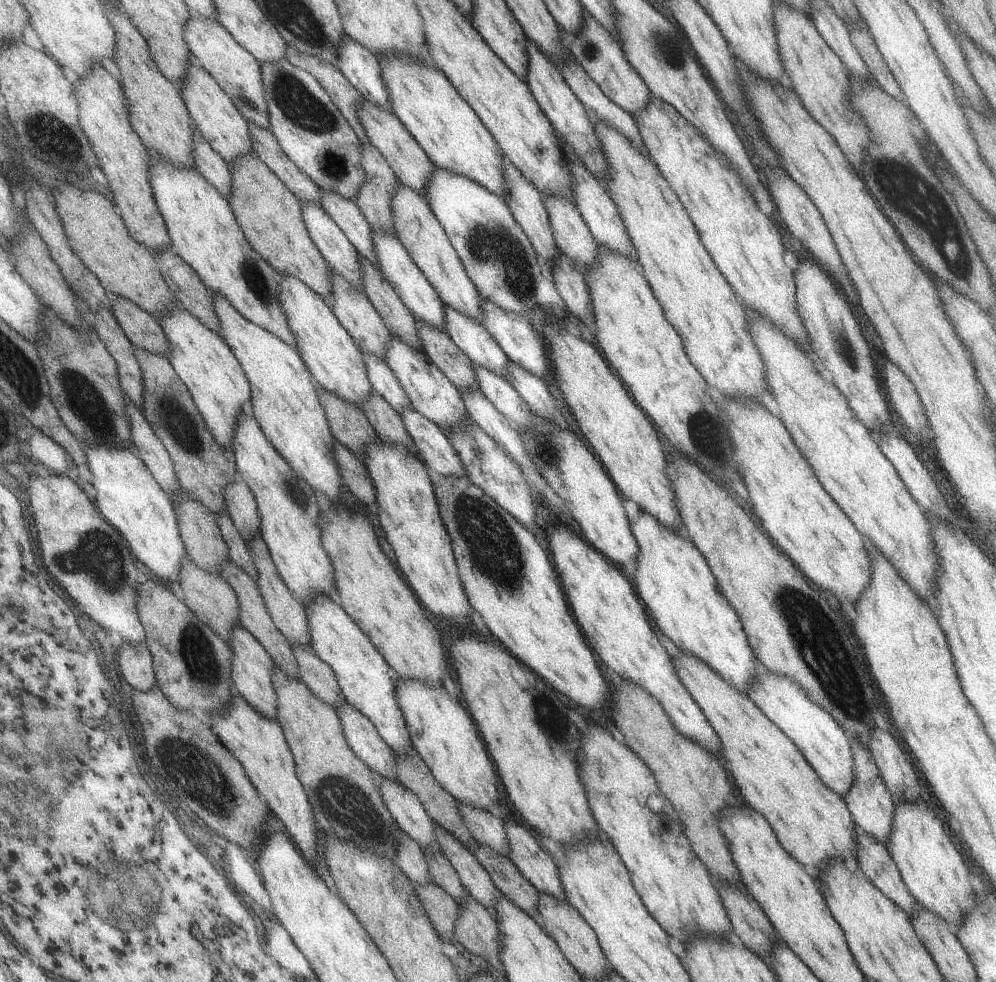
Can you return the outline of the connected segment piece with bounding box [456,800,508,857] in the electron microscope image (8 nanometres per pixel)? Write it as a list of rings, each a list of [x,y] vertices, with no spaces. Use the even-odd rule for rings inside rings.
[[[456,800],[461,819],[478,843],[507,856],[507,837],[500,816],[488,809],[478,808]]]

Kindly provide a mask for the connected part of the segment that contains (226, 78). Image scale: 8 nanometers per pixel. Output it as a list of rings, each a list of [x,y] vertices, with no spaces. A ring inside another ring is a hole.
[[[190,16],[183,28],[183,35],[193,61],[218,82],[247,122],[269,129],[267,100],[261,81],[261,64],[252,53],[244,50],[216,19]]]

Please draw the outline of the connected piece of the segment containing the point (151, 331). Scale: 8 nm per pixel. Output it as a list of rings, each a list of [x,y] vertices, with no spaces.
[[[116,296],[111,304],[115,319],[133,346],[167,356],[170,345],[156,316],[124,297]]]

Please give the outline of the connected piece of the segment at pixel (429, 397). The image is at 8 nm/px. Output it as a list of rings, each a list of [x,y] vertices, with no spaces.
[[[392,337],[385,352],[386,364],[397,376],[407,394],[411,408],[437,424],[444,432],[470,421],[461,392],[445,374],[425,356],[423,349],[413,349],[399,338]]]

